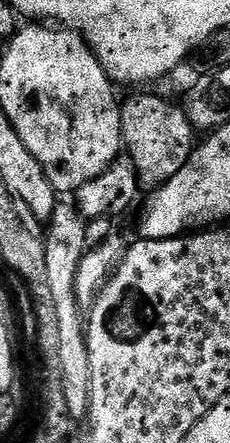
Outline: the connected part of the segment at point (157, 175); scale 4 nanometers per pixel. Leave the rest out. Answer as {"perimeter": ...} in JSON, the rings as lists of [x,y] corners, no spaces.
{"perimeter":[[[140,93],[126,100],[120,107],[120,135],[127,156],[140,175],[141,186],[159,187],[167,183],[187,163],[194,148],[194,130],[188,114],[179,104],[155,97],[152,93]]]}

